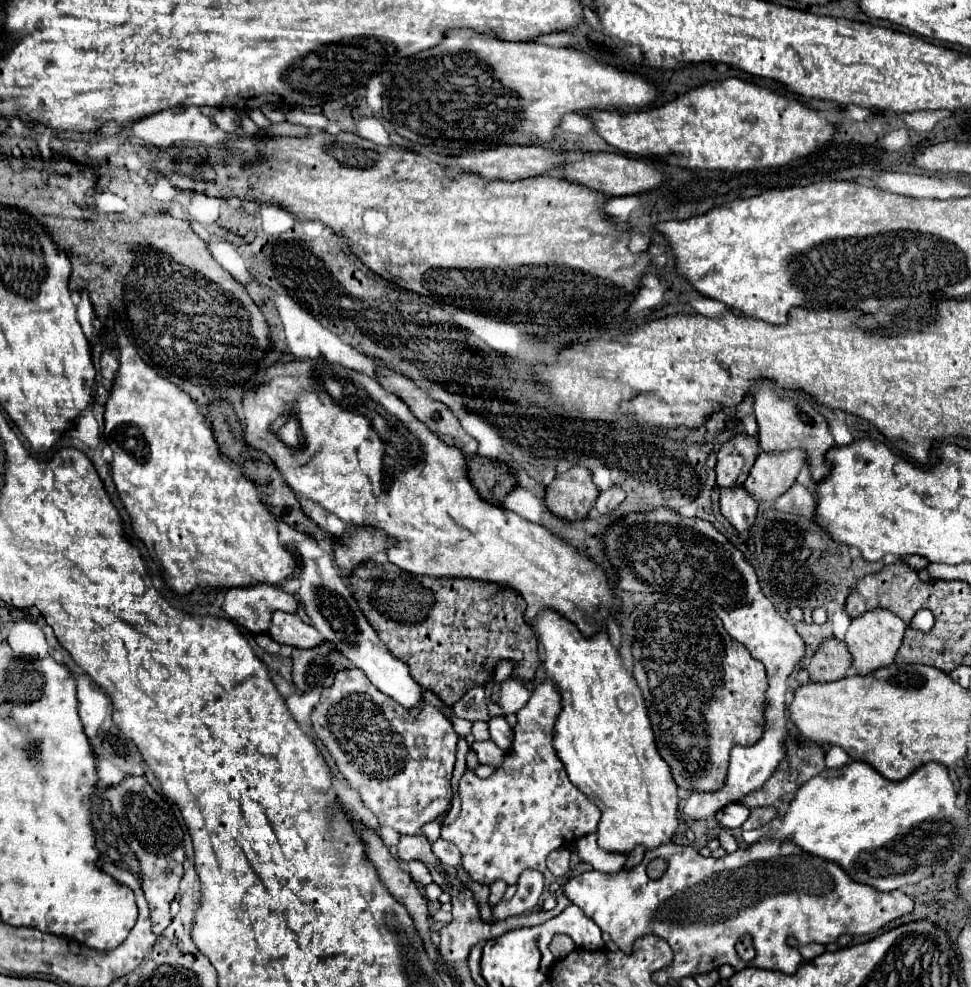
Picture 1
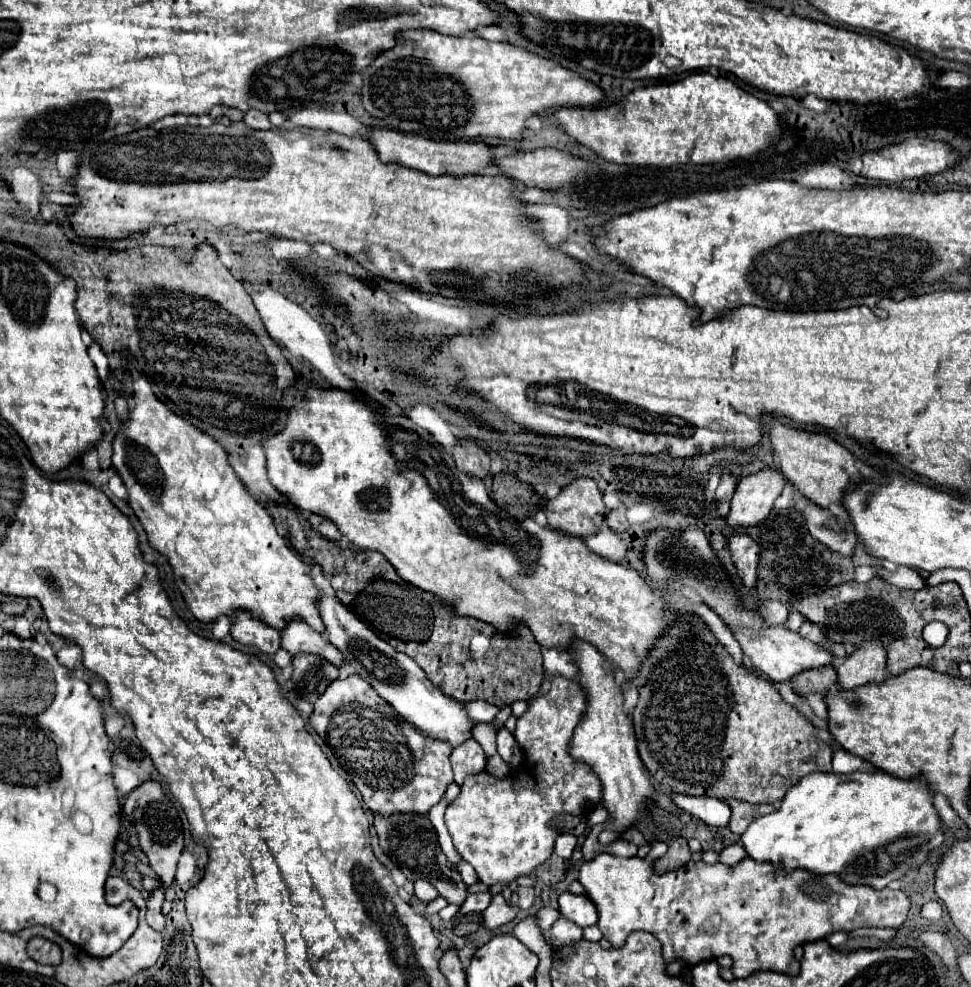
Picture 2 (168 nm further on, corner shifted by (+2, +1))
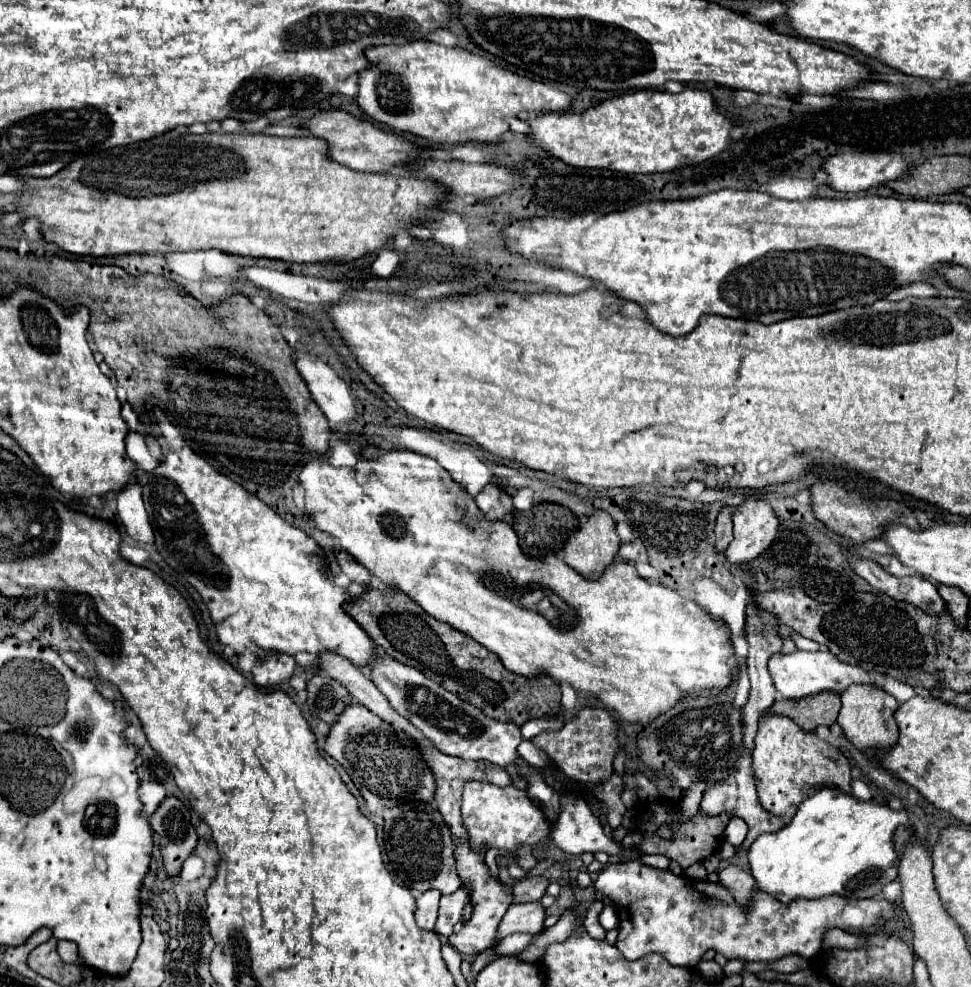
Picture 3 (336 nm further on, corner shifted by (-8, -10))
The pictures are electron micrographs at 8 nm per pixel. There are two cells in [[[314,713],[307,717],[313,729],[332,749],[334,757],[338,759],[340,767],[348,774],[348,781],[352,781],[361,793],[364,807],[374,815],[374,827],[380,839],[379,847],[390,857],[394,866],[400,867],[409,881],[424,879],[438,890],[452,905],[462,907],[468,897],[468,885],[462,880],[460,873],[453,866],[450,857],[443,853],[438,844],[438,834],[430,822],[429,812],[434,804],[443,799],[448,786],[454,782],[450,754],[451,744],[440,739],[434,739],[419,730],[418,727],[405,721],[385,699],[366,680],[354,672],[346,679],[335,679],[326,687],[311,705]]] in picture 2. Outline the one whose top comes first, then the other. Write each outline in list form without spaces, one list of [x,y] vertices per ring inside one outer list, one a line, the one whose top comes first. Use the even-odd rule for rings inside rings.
[[[354,672],[346,679],[335,679],[326,687],[311,705],[314,713],[307,717],[313,729],[332,749],[334,757],[338,759],[340,767],[348,774],[348,781],[352,781],[361,793],[364,807],[373,815],[390,817],[399,813],[409,812],[413,815],[429,814],[430,808],[443,799],[448,786],[454,782],[450,754],[451,744],[440,739],[434,739],[419,730],[418,727],[405,721],[385,699],[366,680]]]
[[[409,812],[399,813],[390,817],[374,815],[374,827],[380,839],[379,847],[390,857],[394,866],[400,867],[409,881],[424,879],[438,890],[440,897],[443,897],[452,905],[462,907],[468,897],[468,885],[462,880],[460,873],[453,866],[450,857],[443,853],[438,844],[438,834],[430,822],[429,816],[413,815]]]

